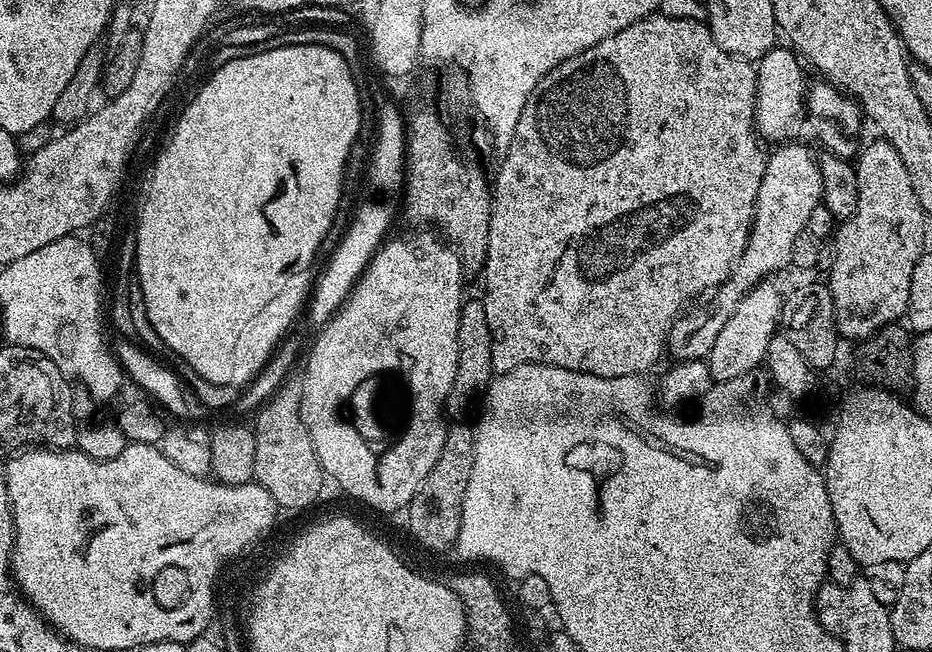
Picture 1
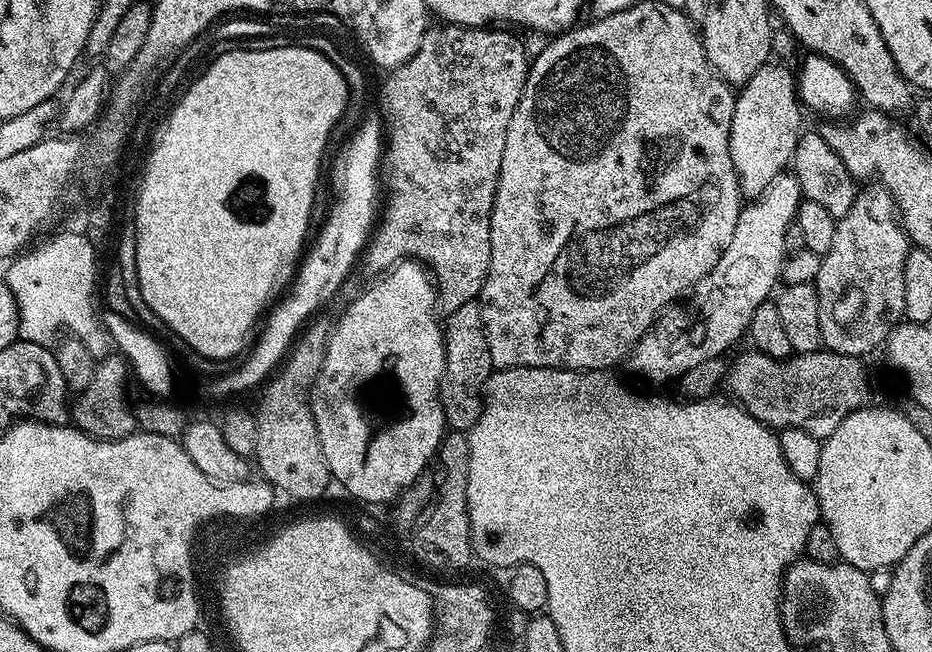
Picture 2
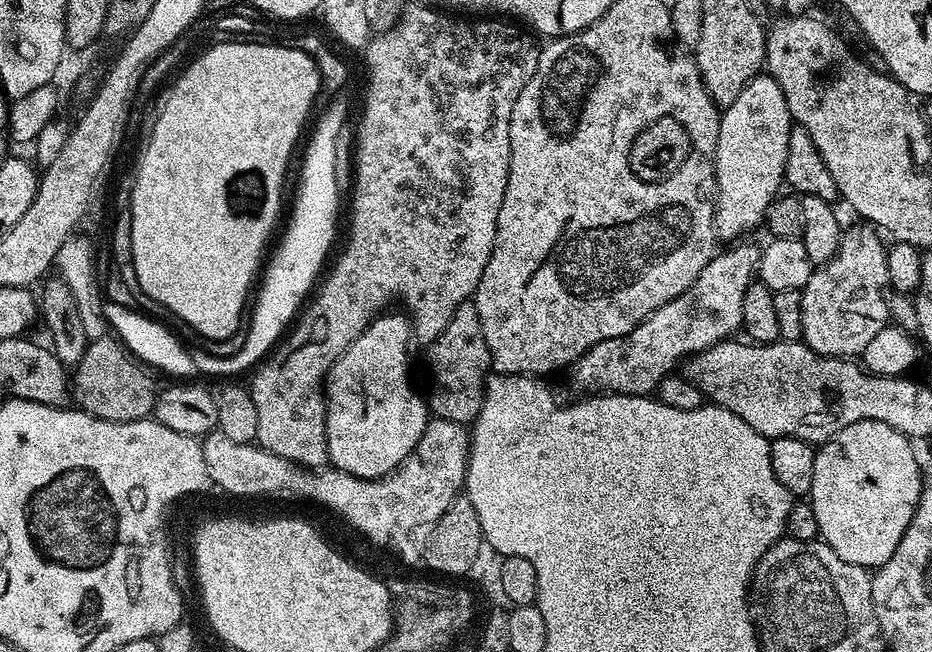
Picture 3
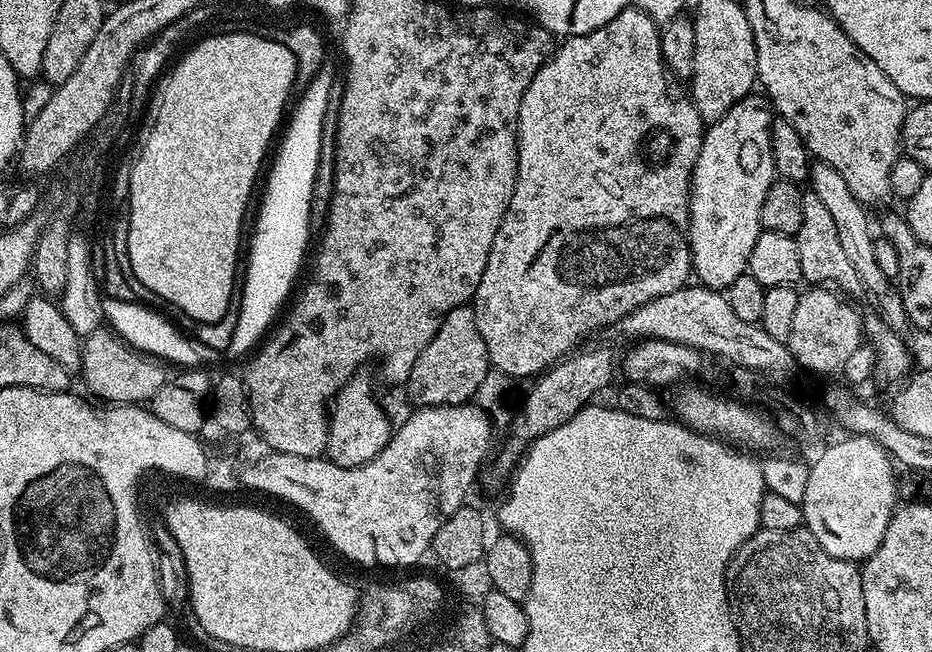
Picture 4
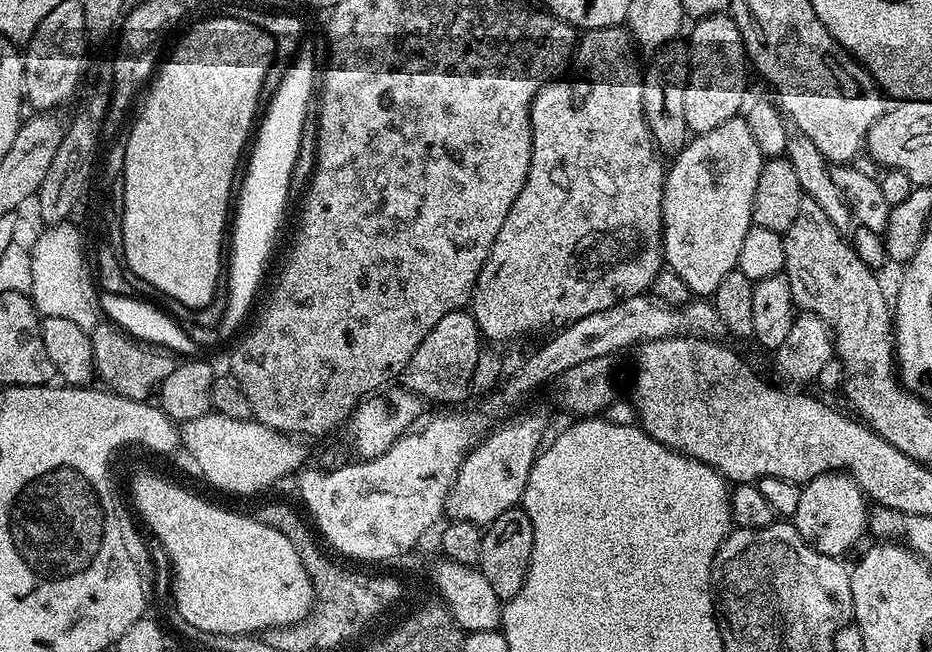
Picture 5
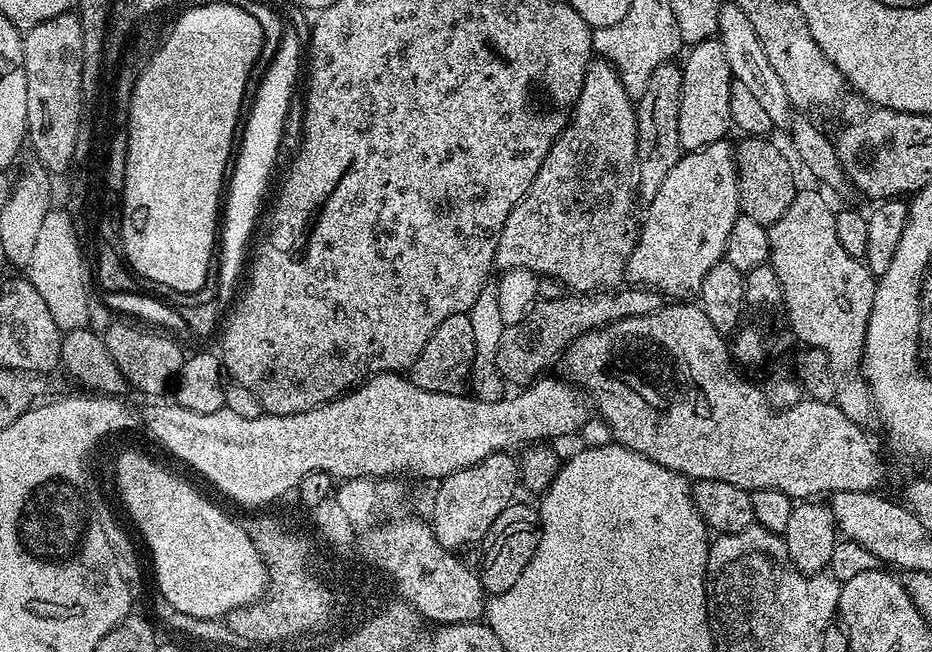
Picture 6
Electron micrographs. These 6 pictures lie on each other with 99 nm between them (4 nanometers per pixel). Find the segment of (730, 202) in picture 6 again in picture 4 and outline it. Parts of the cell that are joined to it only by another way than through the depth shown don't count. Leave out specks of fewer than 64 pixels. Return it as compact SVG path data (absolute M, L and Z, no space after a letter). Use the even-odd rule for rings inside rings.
M749 94L721 120L707 125L698 162L694 162L692 186L688 194L688 249L692 252L692 271L695 279L706 288L727 290L734 278L748 271L750 250L754 250L754 242L758 242L762 231L763 202L772 184L778 180L772 153L773 119L774 112L769 101L763 95Z

